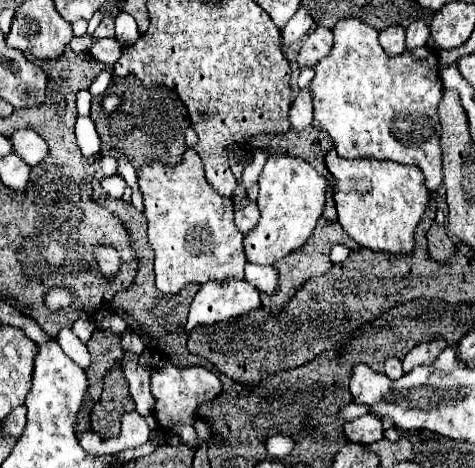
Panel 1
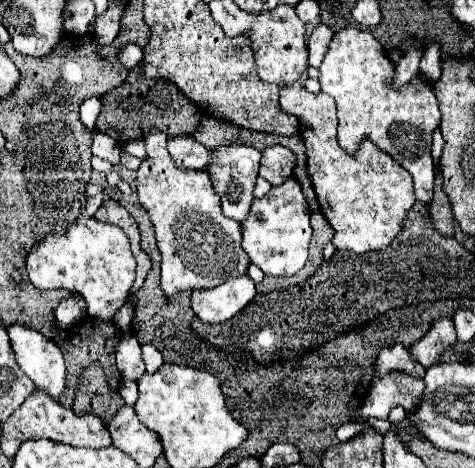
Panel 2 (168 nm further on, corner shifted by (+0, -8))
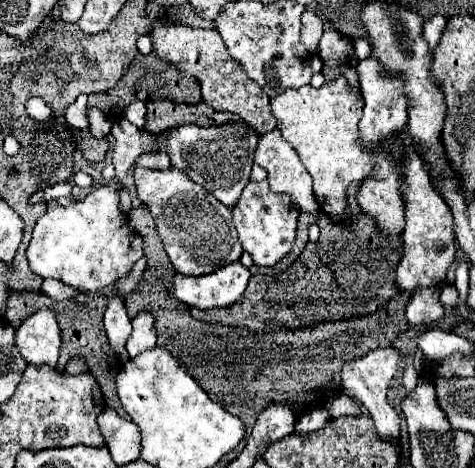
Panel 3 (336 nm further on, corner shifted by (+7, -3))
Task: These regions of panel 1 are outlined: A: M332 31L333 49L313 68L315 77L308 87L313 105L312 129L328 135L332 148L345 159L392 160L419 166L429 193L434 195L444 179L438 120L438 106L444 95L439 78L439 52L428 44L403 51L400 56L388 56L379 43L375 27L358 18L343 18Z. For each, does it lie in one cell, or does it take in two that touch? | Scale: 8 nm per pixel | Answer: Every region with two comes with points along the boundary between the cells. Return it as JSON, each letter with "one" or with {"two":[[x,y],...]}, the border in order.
{"A":"one"}

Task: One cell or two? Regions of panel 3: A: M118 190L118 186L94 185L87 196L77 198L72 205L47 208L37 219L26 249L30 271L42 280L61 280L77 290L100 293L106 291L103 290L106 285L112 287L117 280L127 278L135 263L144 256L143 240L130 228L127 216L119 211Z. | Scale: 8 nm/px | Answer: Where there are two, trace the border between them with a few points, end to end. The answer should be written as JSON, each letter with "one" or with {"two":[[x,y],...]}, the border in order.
{"A":"one"}

